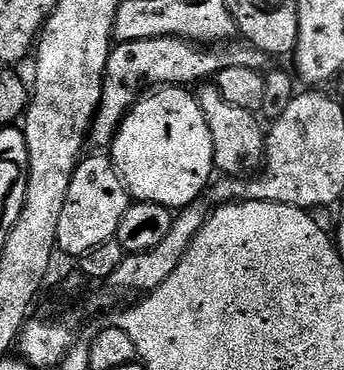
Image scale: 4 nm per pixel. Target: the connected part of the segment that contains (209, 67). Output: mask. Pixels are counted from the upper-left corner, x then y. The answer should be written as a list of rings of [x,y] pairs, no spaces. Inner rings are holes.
[[[151,36],[116,44],[106,62],[100,104],[96,108],[96,115],[92,117],[91,139],[96,139],[104,146],[111,145],[128,111],[136,105],[142,93],[153,86],[199,85],[209,78],[215,78],[219,72],[226,70],[226,66],[240,65],[261,70],[267,67],[267,53],[258,51],[249,44],[234,45],[221,42],[204,47],[179,36]]]

